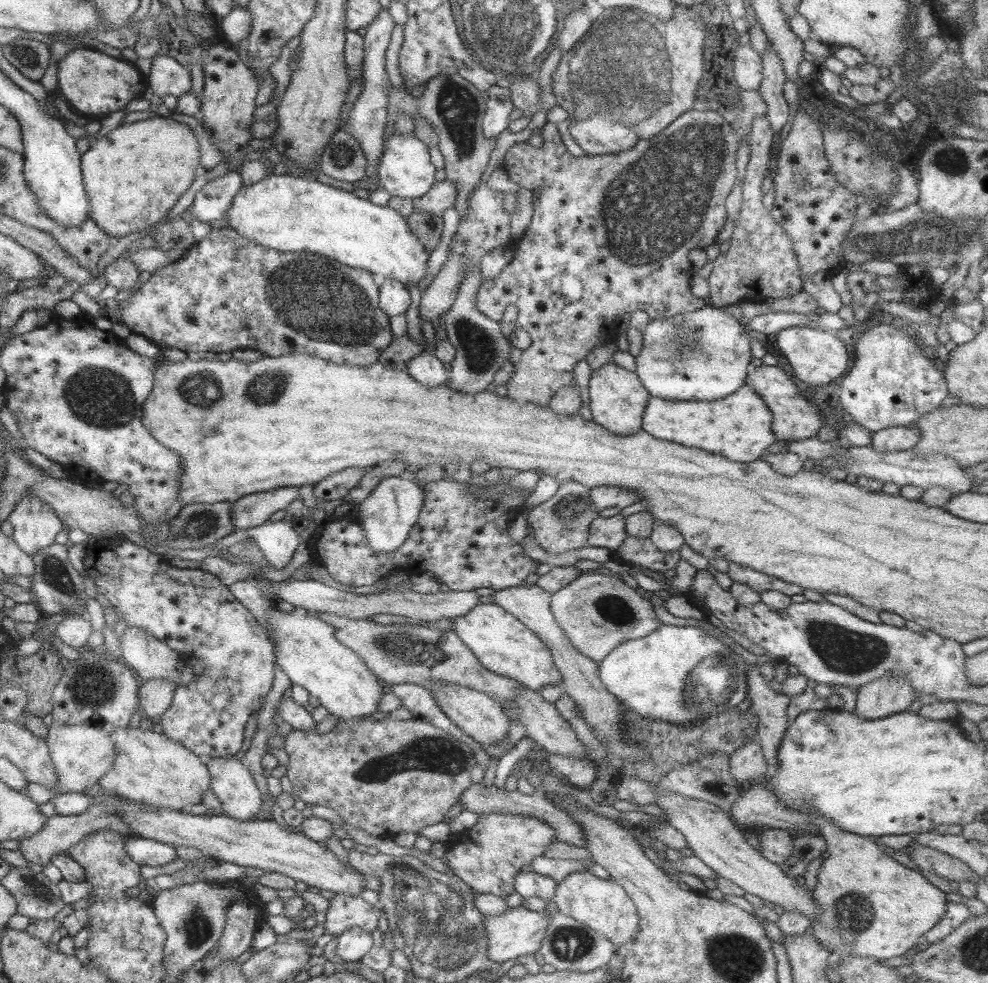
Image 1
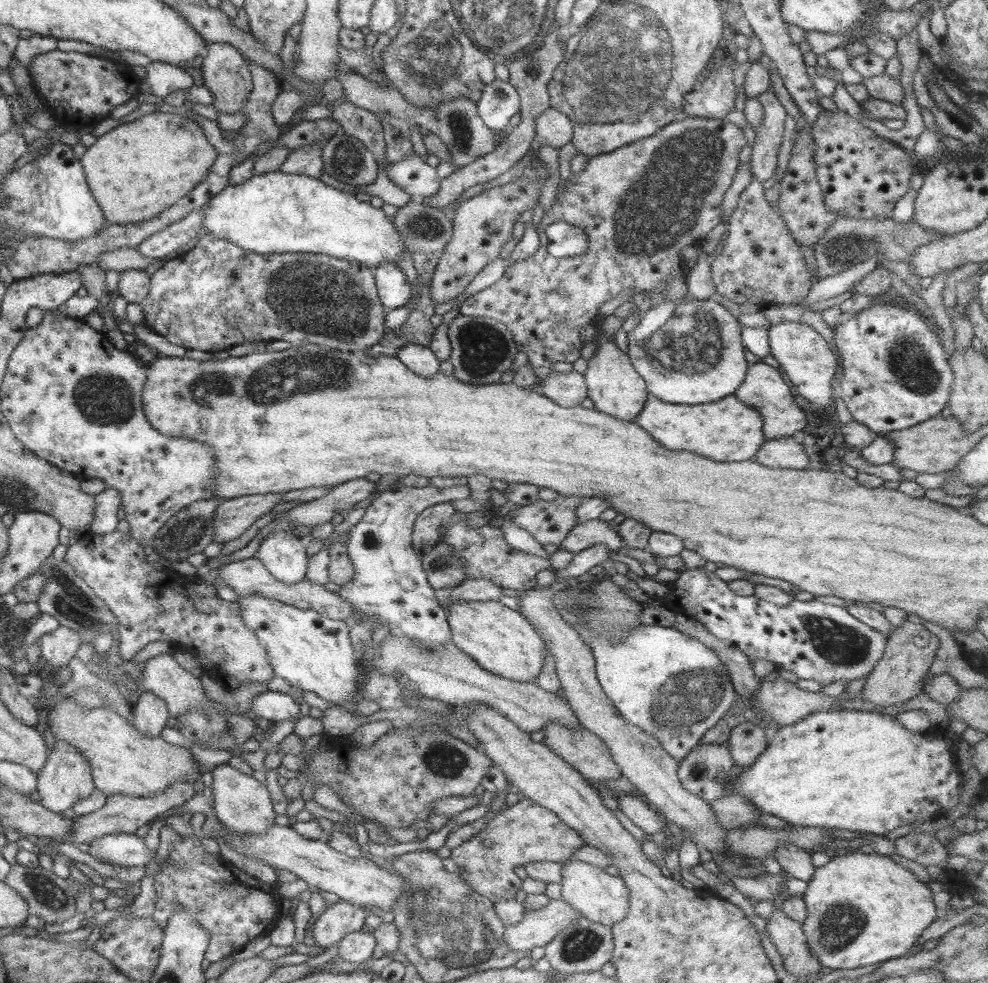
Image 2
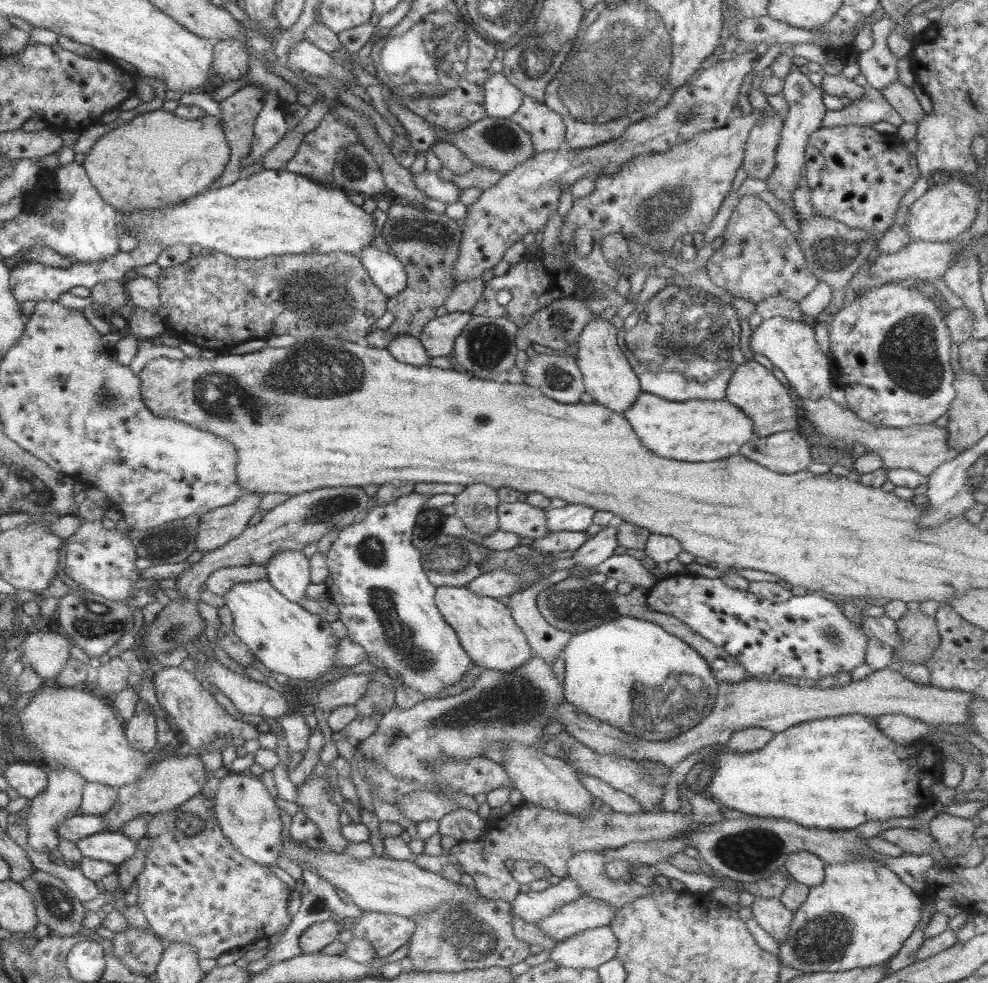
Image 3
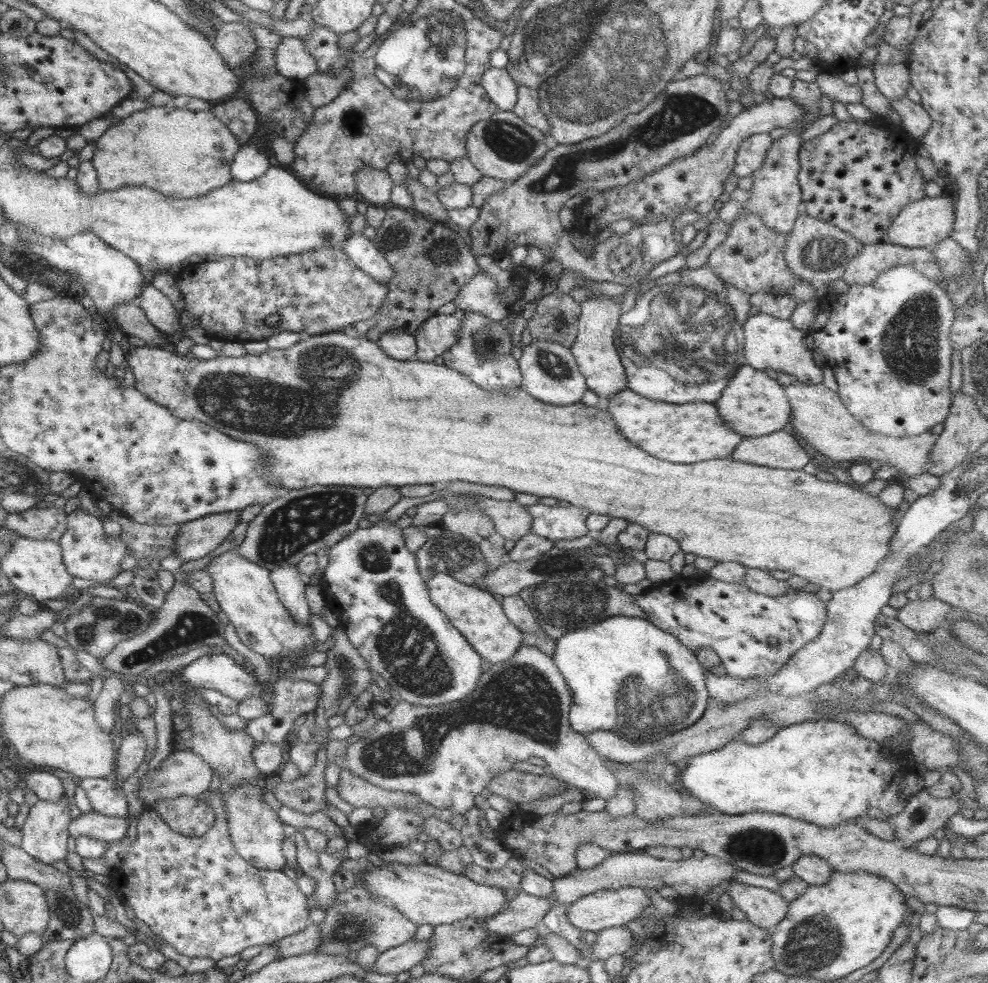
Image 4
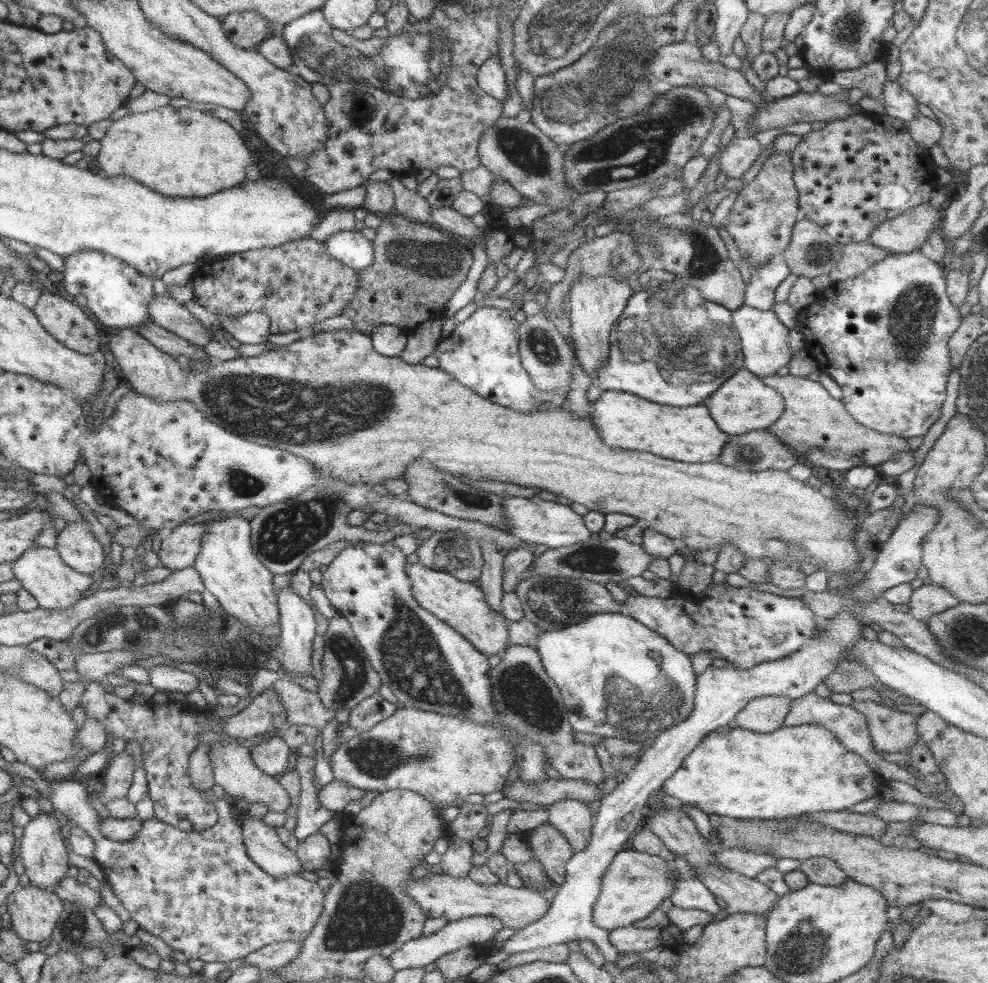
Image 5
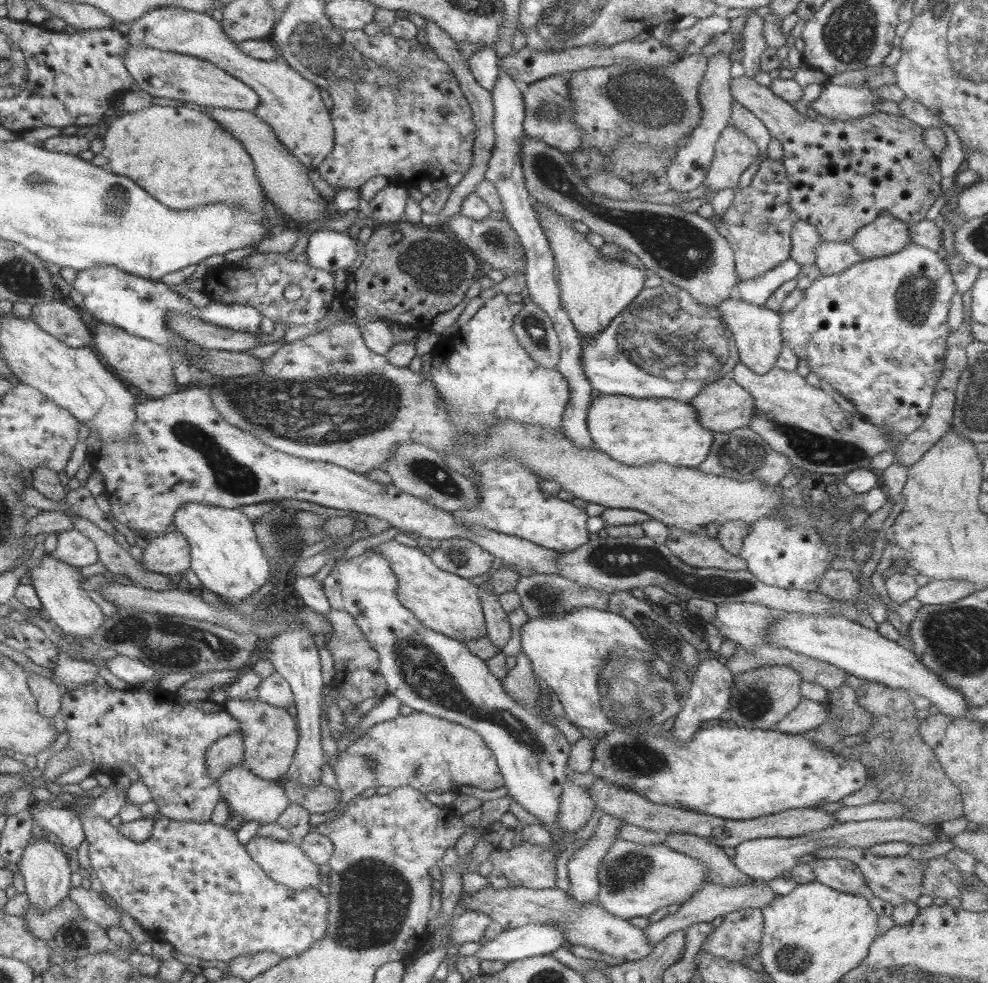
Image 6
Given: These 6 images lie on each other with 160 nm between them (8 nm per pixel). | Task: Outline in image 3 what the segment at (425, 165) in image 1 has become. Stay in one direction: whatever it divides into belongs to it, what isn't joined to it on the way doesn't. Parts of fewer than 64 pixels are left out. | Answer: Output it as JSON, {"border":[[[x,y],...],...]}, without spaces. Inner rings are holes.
{"border":[[[425,169],[420,173],[412,173],[413,181],[426,197],[435,198],[444,202],[447,206],[458,202],[462,188],[450,181],[442,180],[437,173]]]}

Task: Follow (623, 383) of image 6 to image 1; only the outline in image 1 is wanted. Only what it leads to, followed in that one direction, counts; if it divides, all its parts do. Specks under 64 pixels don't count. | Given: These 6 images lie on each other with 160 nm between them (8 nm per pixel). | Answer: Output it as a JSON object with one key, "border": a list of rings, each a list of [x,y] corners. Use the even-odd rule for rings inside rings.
{"border":[[[709,304],[698,310],[650,319],[643,332],[643,348],[636,357],[635,373],[651,397],[664,400],[720,400],[744,386],[751,370],[748,327]]]}

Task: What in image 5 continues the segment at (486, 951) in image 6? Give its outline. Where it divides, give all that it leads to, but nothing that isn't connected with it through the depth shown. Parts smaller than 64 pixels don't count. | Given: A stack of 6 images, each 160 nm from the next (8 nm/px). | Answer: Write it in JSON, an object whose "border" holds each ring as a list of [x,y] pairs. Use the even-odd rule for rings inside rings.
{"border":[[[838,613],[823,621],[825,629],[819,639],[812,638],[798,652],[776,661],[762,662],[749,670],[709,667],[696,677],[695,705],[690,716],[662,731],[654,738],[653,745],[639,757],[638,763],[626,773],[622,782],[600,800],[596,823],[590,842],[582,852],[573,853],[566,864],[566,876],[560,891],[556,892],[548,912],[541,919],[518,930],[504,942],[502,951],[508,954],[528,952],[570,941],[589,940],[608,962],[617,962],[618,951],[608,941],[609,932],[592,922],[594,904],[602,894],[602,878],[610,867],[616,853],[623,849],[625,842],[632,838],[648,816],[651,794],[659,792],[663,782],[678,770],[682,761],[694,750],[700,741],[716,729],[726,728],[728,722],[756,698],[784,697],[801,698],[814,693],[818,684],[846,661],[847,650],[862,635],[865,622],[850,613]]]}

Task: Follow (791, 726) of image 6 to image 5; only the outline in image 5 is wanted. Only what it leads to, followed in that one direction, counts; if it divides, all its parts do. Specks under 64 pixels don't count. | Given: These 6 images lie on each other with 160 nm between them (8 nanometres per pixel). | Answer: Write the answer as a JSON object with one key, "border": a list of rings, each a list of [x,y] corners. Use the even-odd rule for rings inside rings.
{"border":[[[811,692],[801,698],[799,697],[797,699],[793,699],[790,710],[785,716],[783,722],[784,727],[798,725],[823,726],[826,730],[832,732],[832,734],[834,734],[834,736],[845,746],[846,749],[859,754],[866,761],[866,764],[870,766],[874,772],[877,772],[882,777],[884,782],[889,782],[891,780],[904,781],[915,786],[915,788],[917,788],[925,796],[929,797],[944,792],[944,788],[946,788],[946,786],[948,786],[949,789],[949,784],[947,781],[944,781],[942,786],[927,785],[926,783],[919,781],[898,763],[885,761],[873,747],[871,732],[867,726],[867,720],[865,716],[858,712],[852,705],[837,704],[833,701],[830,701],[828,698],[822,698]]]}

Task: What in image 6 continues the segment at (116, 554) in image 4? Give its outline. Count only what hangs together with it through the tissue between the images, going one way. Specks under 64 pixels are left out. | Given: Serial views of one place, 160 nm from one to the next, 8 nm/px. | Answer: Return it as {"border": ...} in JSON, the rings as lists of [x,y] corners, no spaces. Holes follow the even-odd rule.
{"border":[[[78,530],[61,531],[56,538],[56,548],[50,554],[59,561],[77,568],[99,561],[95,544]]]}

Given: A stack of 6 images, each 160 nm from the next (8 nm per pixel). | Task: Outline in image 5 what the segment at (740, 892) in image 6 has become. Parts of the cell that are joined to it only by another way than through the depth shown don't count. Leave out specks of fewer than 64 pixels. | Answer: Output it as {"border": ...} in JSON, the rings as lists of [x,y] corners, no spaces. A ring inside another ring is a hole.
{"border":[[[618,927],[609,931],[608,941],[618,952],[639,953],[662,946],[661,932],[664,928]]]}

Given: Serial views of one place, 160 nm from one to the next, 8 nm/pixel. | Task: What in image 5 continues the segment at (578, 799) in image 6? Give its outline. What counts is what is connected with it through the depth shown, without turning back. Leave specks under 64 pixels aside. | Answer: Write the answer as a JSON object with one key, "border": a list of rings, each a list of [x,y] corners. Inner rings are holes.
{"border":[[[566,799],[555,802],[546,811],[549,823],[565,836],[573,852],[582,852],[593,832],[592,812],[588,805],[580,800]]]}

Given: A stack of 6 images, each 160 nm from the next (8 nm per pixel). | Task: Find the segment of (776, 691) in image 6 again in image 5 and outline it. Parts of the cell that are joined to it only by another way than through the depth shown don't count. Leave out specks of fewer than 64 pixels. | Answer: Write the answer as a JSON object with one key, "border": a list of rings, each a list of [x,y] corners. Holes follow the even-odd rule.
{"border":[[[764,696],[750,701],[736,716],[736,726],[768,734],[783,726],[792,698]]]}

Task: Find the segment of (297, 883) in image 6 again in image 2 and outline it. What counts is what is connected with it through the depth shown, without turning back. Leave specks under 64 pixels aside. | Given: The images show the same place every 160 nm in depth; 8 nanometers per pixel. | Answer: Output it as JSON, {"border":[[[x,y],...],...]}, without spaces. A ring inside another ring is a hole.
{"border":[[[229,764],[214,767],[213,803],[219,821],[224,826],[237,833],[263,833],[267,828],[276,824],[276,814],[266,785],[254,779],[252,775],[244,774]]]}

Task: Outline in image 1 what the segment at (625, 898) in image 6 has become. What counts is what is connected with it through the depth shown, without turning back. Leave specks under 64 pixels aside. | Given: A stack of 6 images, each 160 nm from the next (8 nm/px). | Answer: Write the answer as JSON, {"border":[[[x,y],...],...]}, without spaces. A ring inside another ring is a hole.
{"border":[[[518,907],[504,912],[499,916],[486,915],[483,920],[486,929],[490,951],[487,952],[488,958],[494,962],[502,963],[506,960],[517,959],[519,956],[536,953],[540,950],[540,944],[544,940],[546,928],[548,928],[550,913],[544,910],[535,912],[523,907]]]}

